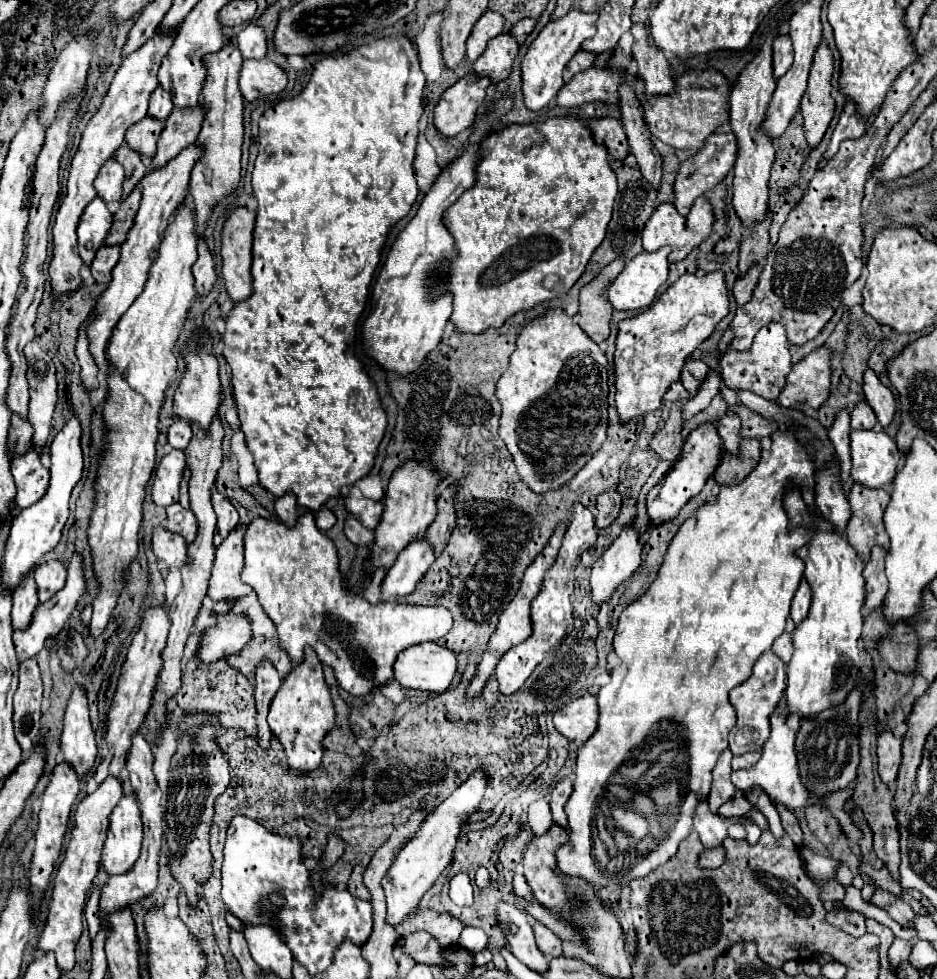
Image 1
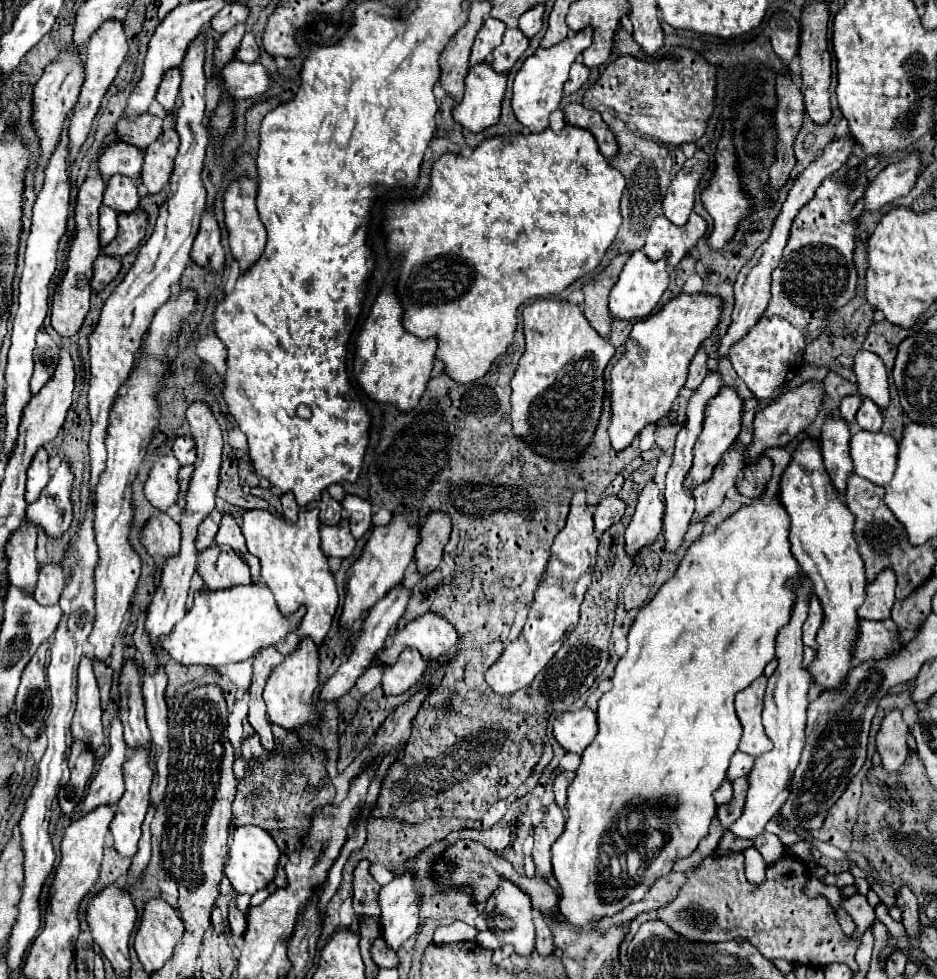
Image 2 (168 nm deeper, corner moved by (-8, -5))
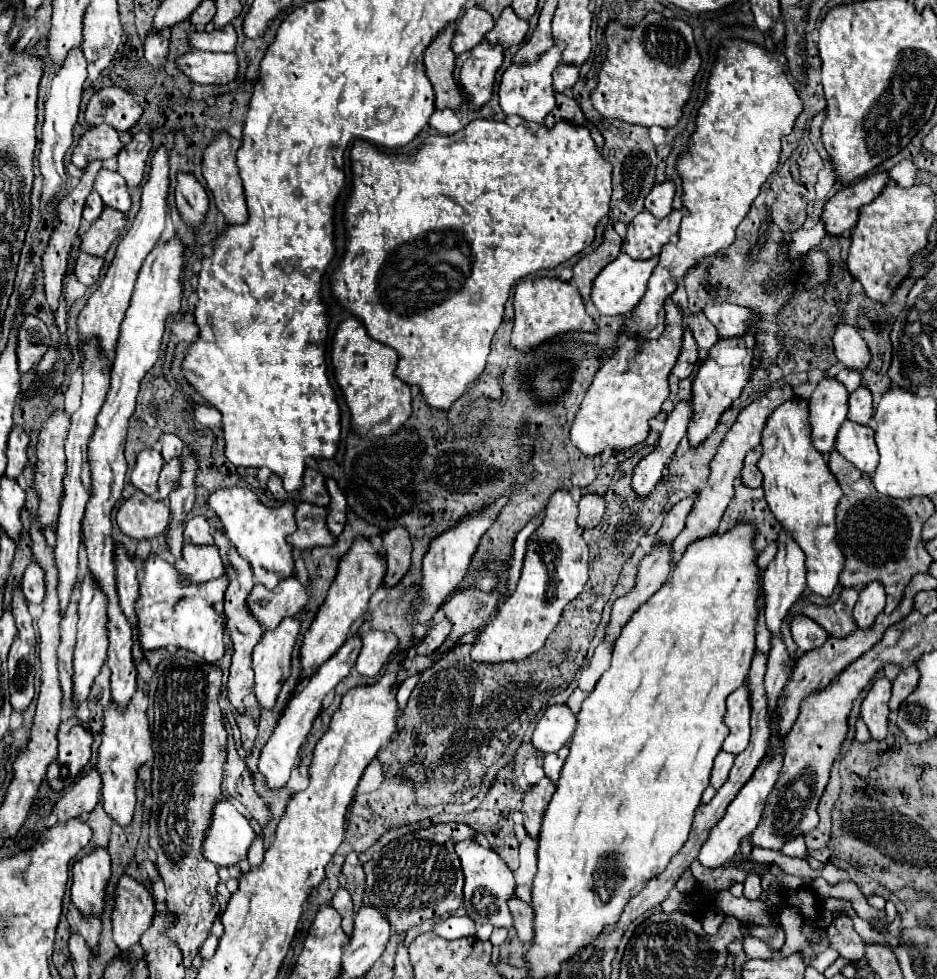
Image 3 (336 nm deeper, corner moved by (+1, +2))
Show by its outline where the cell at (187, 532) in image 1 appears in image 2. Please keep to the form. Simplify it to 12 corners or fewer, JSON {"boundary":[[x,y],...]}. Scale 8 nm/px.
{"boundary":[[211,517],[197,529],[197,551],[207,549],[217,535],[217,523]]}

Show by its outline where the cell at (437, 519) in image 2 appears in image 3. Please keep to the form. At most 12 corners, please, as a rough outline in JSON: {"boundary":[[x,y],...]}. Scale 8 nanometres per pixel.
{"boundary":[[404,528],[384,534],[386,588],[408,572],[412,542]]}

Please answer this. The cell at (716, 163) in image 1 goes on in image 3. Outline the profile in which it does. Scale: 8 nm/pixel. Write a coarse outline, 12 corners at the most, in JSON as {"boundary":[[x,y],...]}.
{"boundary":[[656,184],[644,200],[656,218],[672,212],[674,184]]}

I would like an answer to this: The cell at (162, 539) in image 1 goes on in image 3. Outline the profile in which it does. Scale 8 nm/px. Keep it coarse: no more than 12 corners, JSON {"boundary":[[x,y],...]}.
{"boundary":[[136,490],[118,506],[116,522],[130,538],[154,538],[170,508]]}

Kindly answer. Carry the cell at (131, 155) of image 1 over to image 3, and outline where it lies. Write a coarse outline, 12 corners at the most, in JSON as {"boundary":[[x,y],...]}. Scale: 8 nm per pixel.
{"boundary":[[90,126],[72,152],[72,164],[112,158],[122,150],[118,132]]}

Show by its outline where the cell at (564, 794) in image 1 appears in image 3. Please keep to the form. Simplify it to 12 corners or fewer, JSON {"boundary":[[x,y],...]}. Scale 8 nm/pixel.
{"boundary":[[568,746],[544,756],[544,772],[558,780],[568,756]]}

